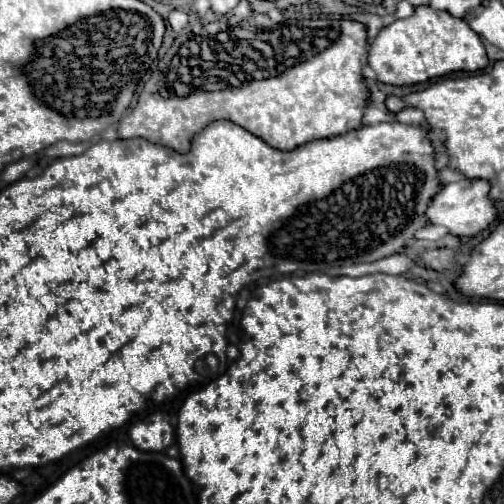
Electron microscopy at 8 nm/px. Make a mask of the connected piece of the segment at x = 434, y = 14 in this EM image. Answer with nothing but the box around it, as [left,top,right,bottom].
[369,6,489,86]

